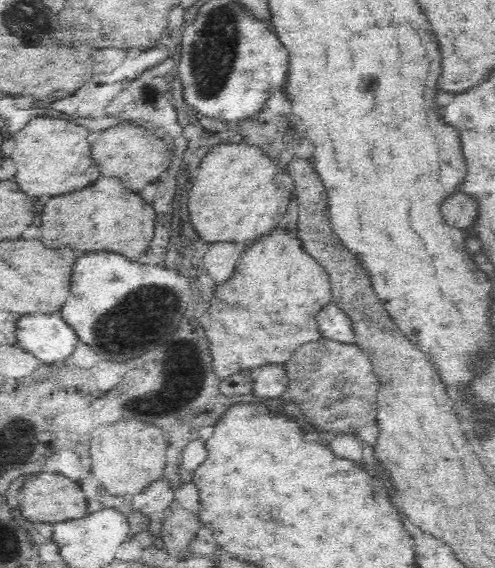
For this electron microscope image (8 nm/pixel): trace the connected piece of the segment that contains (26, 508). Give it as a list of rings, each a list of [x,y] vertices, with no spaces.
[[[34,474],[22,484],[23,496],[20,498],[22,516],[28,520],[59,523],[66,520],[82,518],[88,514],[87,499],[82,492],[81,484],[61,474]]]

